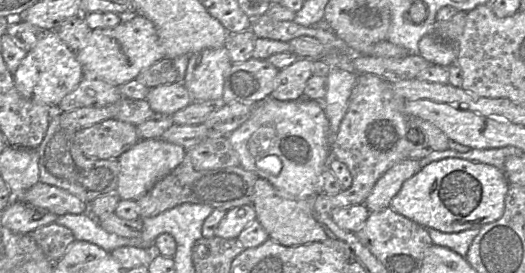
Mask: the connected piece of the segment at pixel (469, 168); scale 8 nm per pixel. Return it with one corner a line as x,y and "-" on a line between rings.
447,158
421,168
404,182
389,207
420,226
444,233
481,228
502,217
509,182
495,166
461,158

